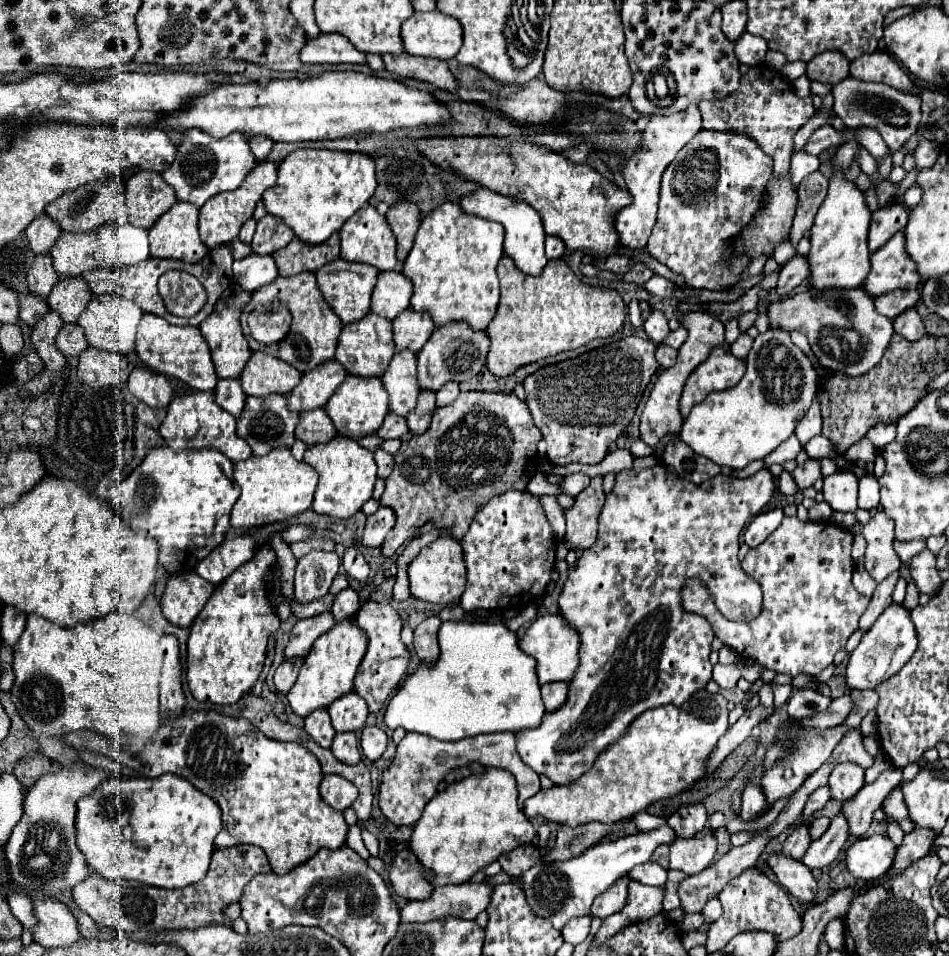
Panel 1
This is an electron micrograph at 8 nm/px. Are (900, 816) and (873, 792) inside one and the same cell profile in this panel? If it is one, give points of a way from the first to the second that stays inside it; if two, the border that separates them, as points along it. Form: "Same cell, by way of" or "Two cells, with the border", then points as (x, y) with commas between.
Two cells, with the border (882, 808), (883, 802), (886, 800), (886, 797), (896, 787), (900, 787)

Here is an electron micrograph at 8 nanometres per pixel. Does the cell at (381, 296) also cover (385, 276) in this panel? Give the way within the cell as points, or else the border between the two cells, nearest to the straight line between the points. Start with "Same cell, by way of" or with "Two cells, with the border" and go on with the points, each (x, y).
Same cell, by way of (382, 286)

